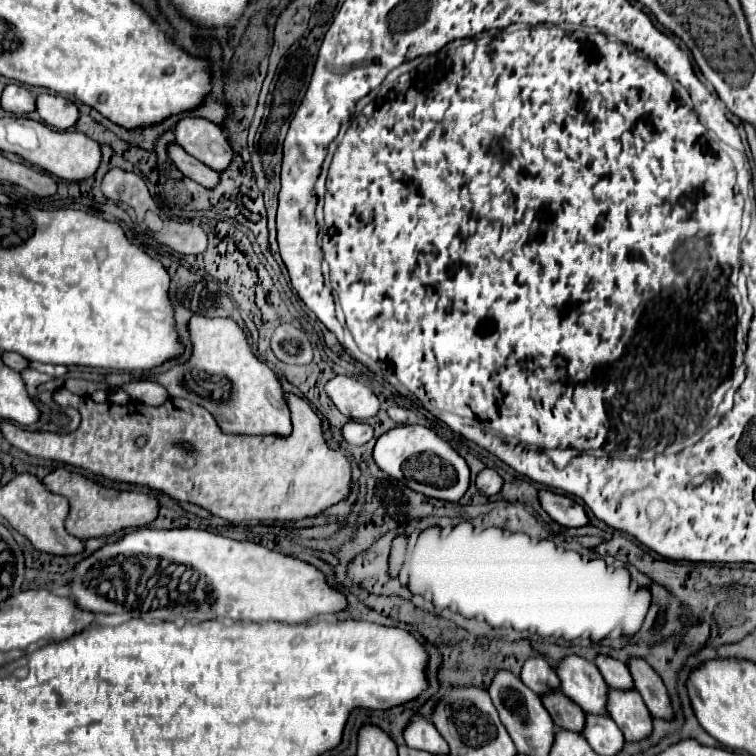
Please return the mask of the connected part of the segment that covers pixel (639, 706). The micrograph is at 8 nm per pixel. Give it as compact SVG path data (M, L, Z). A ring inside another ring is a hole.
M610 689L608 715L616 721L628 743L642 741L652 733L652 715L638 691Z

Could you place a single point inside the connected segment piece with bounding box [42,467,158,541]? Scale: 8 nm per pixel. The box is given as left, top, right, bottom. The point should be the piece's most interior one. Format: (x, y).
(95, 511)

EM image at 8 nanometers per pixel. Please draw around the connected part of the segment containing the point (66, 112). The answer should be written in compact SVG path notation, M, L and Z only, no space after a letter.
M44 93L36 99L36 111L46 125L60 131L70 129L80 117L78 107L70 99L60 95L50 95L50 93Z

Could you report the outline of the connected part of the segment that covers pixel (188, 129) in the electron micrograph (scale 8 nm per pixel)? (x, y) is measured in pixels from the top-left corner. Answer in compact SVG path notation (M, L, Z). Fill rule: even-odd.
M200 117L180 119L176 125L176 143L214 171L222 173L232 163L232 147L222 129L212 121Z

